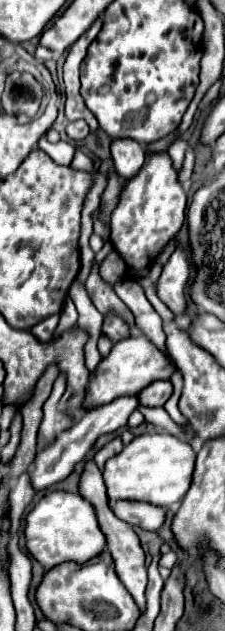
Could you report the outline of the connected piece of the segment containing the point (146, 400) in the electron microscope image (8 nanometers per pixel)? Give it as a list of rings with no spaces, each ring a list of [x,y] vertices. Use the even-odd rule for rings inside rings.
[[[159,381],[159,383],[145,387],[139,393],[139,403],[143,407],[163,407],[171,395],[173,395],[171,381]]]

